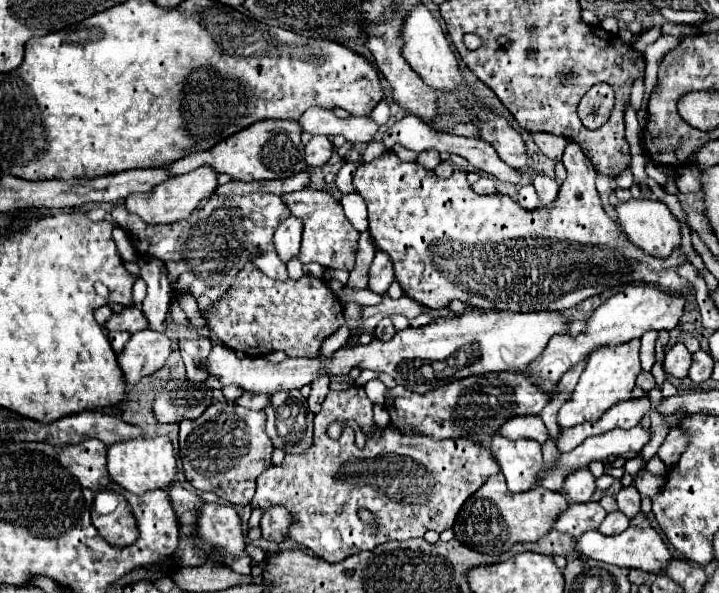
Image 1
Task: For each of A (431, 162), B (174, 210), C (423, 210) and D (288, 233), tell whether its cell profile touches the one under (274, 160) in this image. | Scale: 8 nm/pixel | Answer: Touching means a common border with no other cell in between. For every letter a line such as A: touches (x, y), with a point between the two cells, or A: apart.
A: apart
B: touches (195, 169)
C: apart
D: apart

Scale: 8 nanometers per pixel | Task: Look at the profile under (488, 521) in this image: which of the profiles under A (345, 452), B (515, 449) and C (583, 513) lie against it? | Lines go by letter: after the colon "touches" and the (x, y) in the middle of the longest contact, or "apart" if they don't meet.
A: touches (471, 495)
B: touches (516, 492)
C: touches (558, 515)

